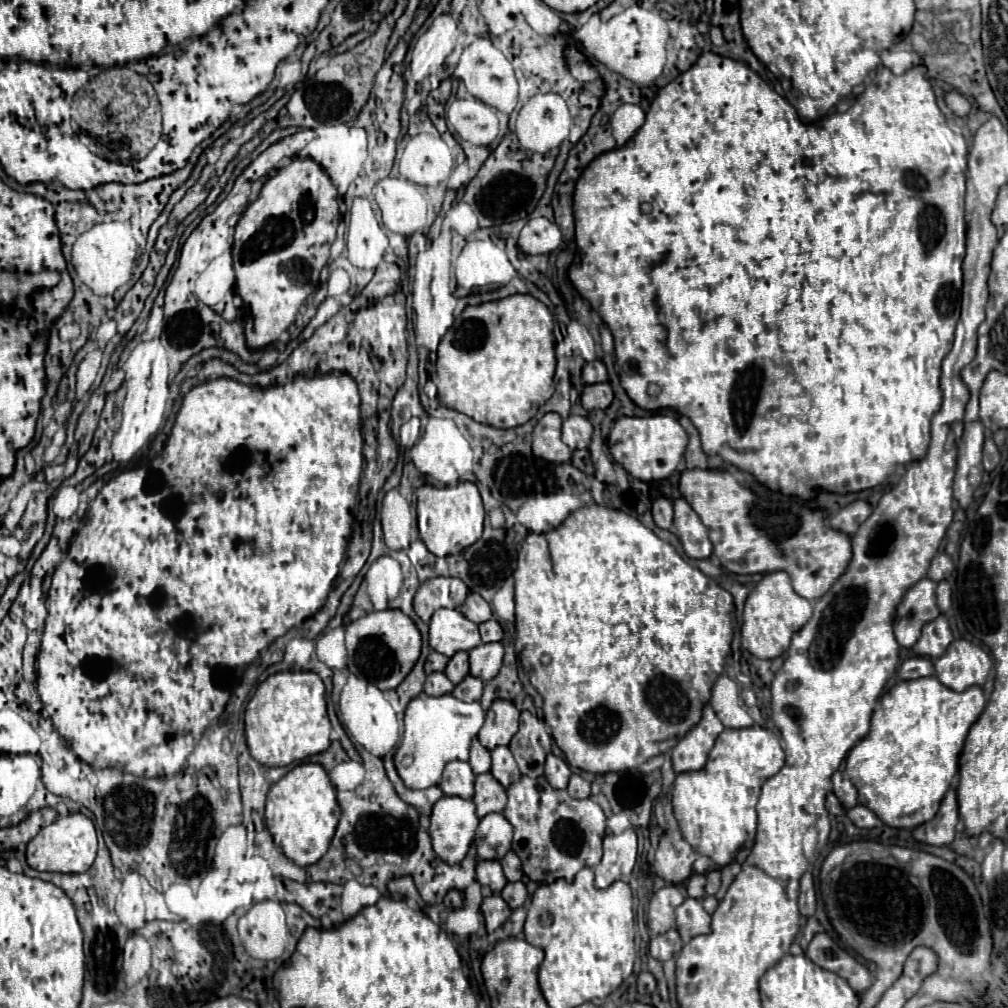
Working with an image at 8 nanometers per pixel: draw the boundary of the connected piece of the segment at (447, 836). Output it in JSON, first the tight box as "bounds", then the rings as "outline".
{"bounds":[430,796,478,864],"outline":[[[442,796],[430,816],[430,838],[434,852],[446,864],[458,864],[464,860],[476,828],[478,816],[472,800],[460,796]]]}

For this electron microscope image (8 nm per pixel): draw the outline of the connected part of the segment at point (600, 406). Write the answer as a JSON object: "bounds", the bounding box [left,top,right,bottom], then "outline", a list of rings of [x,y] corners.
{"bounds":[582,382,614,410],"outline":[[[608,382],[602,384],[590,384],[582,392],[582,406],[586,410],[606,410],[612,402],[614,394]]]}

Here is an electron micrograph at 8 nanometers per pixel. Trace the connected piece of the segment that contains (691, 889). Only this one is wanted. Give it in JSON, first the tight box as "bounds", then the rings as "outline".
{"bounds":[686,874,706,900],"outline":[[[692,874],[690,880],[688,880],[688,886],[686,886],[688,896],[690,896],[690,898],[696,898],[696,900],[704,898],[704,896],[706,896],[704,884],[706,884],[706,876],[704,876],[704,874]]]}

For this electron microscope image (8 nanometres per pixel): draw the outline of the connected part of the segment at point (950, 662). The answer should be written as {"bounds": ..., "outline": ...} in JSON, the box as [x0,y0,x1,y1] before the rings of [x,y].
{"bounds":[934,640,992,692],"outline":[[[954,640],[946,652],[934,660],[936,678],[956,690],[962,692],[970,686],[982,686],[992,668],[992,658],[976,644],[968,640]]]}

